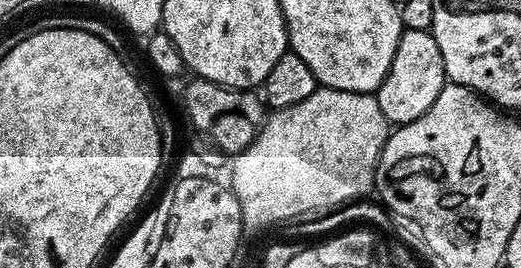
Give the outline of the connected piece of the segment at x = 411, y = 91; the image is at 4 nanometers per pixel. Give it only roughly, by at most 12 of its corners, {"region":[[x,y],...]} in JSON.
{"region":[[404,30],[377,91],[388,123],[433,108],[446,77],[431,31]]}

